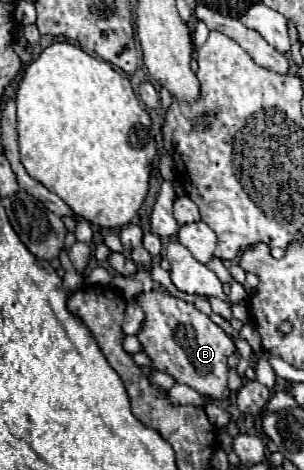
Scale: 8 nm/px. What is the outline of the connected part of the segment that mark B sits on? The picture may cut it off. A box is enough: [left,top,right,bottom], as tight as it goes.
[137,288,235,400]

